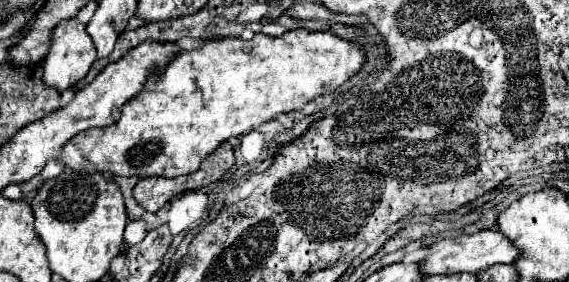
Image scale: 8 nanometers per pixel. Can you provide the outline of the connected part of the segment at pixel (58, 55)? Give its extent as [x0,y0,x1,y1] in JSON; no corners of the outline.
[44,19,96,91]

